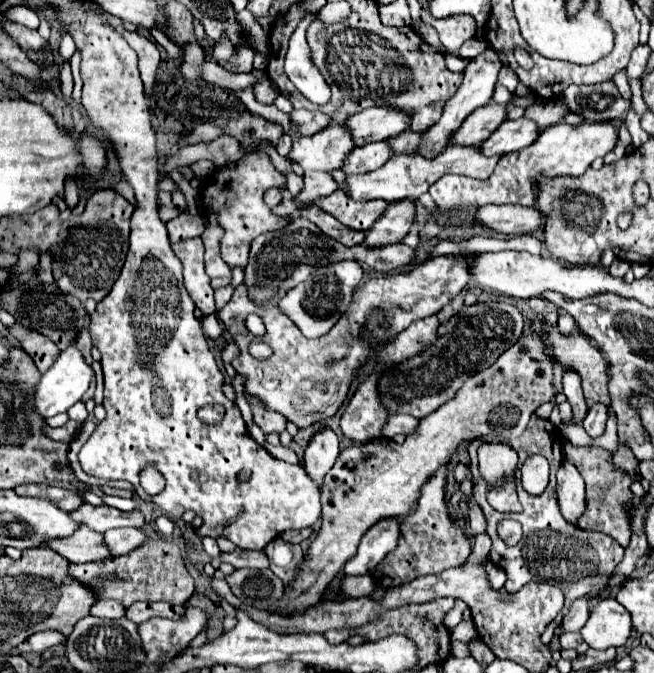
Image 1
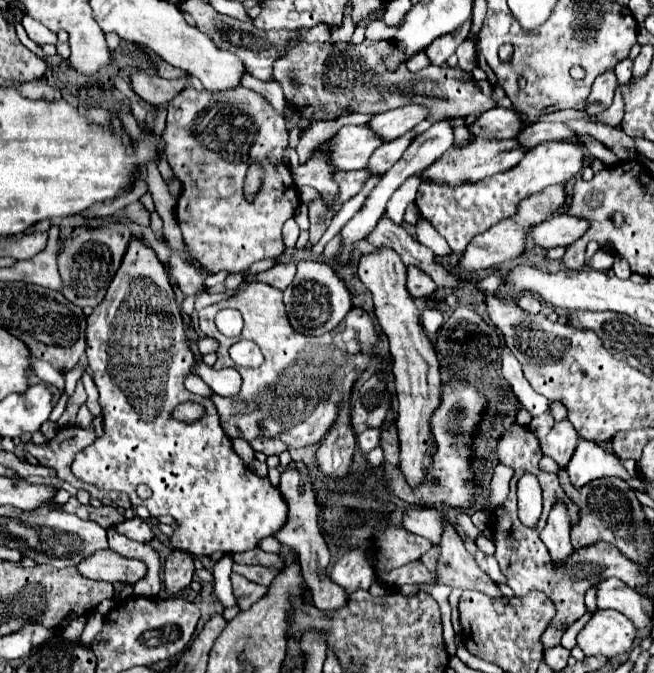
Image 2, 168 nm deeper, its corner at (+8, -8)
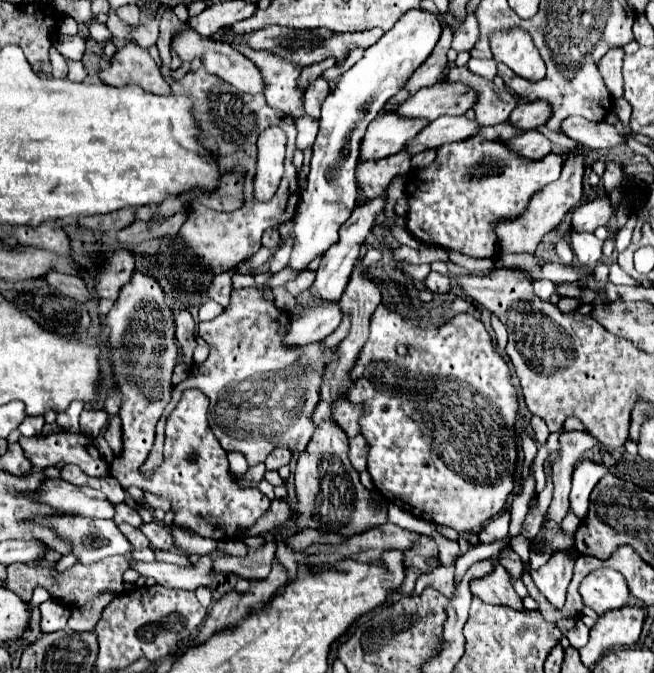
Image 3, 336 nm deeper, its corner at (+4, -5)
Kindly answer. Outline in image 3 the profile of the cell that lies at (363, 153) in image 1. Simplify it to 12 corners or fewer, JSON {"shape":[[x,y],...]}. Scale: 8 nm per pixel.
{"shape":[[466,115],[438,117],[408,143],[420,153],[480,133]]}

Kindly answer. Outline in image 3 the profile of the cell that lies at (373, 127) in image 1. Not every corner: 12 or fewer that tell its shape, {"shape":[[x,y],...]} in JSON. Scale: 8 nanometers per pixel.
{"shape":[[440,79],[402,103],[398,115],[434,121],[464,115],[478,93]]}

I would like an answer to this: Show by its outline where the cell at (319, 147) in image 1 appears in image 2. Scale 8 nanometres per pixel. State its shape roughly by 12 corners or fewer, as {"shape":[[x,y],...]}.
{"shape":[[344,126],[330,146],[338,170],[362,170],[382,140],[368,126]]}

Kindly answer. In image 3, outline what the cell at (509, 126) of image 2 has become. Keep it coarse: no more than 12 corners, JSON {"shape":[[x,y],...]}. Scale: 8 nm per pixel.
{"shape":[[522,101],[510,123],[524,131],[542,127],[550,119],[550,105]]}

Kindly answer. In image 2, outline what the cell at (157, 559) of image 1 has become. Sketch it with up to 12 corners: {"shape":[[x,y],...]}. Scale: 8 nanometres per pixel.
{"shape":[[170,552],[164,562],[164,594],[178,596],[190,582],[194,560]]}

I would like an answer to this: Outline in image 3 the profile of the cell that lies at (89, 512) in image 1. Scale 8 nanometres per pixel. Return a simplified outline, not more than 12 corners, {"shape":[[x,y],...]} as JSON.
{"shape":[[144,523],[140,531],[154,549],[172,549],[172,533],[158,523]]}

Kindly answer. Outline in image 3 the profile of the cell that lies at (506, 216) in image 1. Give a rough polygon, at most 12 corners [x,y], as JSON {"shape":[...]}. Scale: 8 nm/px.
{"shape":[[608,195],[572,211],[576,231],[594,233],[608,225],[614,205]]}

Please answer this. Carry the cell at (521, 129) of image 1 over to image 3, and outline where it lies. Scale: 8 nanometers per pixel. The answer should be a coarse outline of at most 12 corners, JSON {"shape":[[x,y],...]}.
{"shape":[[582,117],[562,123],[562,133],[590,149],[626,143],[606,121]]}

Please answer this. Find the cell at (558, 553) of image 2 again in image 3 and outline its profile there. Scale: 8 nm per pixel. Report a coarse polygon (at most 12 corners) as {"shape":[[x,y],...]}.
{"shape":[[552,555],[532,573],[552,607],[564,605],[574,561]]}

